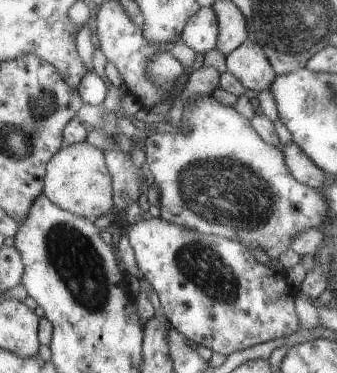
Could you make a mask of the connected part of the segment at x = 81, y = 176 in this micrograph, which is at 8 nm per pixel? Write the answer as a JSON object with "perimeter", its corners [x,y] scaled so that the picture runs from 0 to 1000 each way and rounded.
{"perimeter":[[[255,378],[187,391],[136,442],[128,517],[181,560],[270,590],[338,560],[332,469],[306,402]]]}

